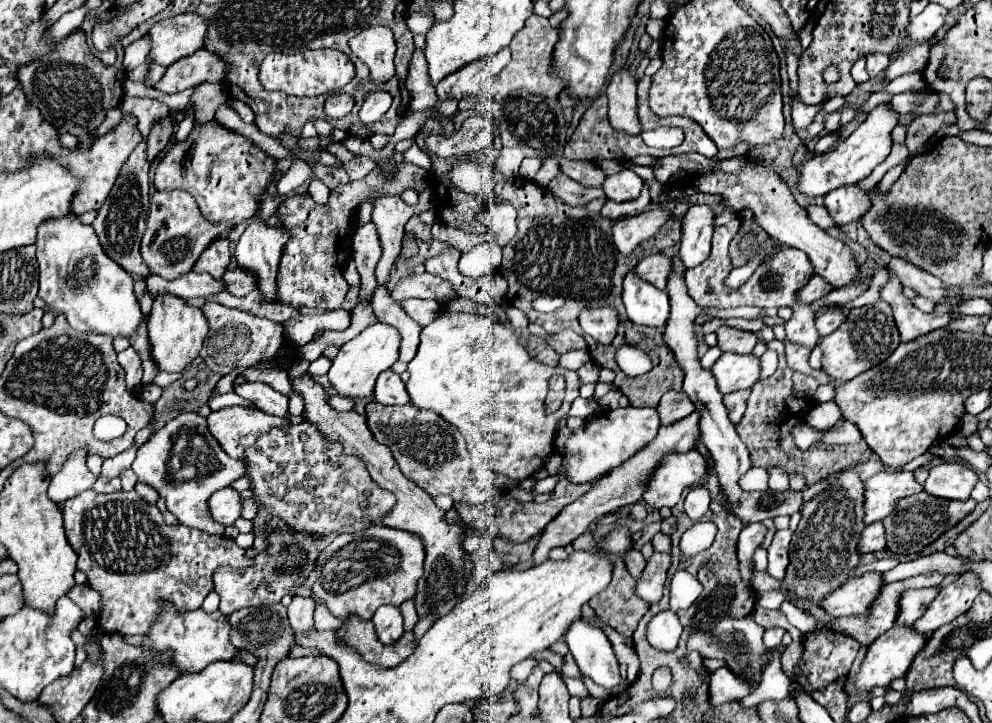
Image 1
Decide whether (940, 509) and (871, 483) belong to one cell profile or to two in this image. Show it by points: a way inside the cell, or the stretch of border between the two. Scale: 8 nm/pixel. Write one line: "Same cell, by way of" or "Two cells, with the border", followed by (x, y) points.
Two cells, with the border (883, 520), (886, 516), (892, 515), (892, 512), (895, 512), (896, 506), (902, 498), (919, 494), (923, 491)

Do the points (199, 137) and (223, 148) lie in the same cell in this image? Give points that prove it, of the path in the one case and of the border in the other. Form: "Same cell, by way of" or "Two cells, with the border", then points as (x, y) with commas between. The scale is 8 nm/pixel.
Same cell, by way of (210, 144)

